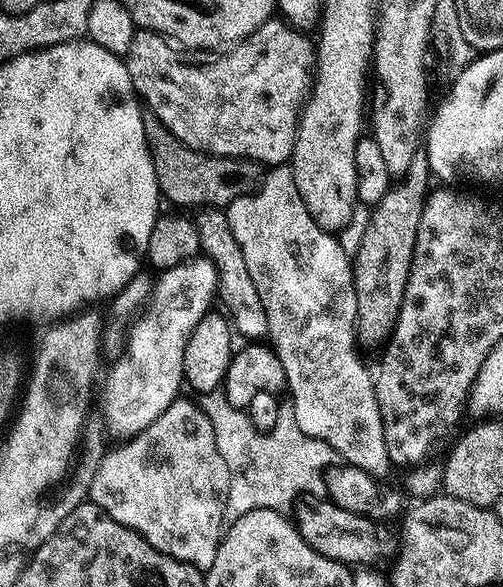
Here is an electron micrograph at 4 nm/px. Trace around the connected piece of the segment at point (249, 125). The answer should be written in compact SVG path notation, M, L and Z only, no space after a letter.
M274 17L255 29L245 42L224 53L202 58L205 59L202 63L188 63L181 59L180 53L164 35L138 30L131 41L131 49L123 56L138 99L173 136L183 141L183 145L206 155L251 159L262 165L285 165L292 160L297 125L311 90L311 72L315 67L315 43L308 34L296 32Z

